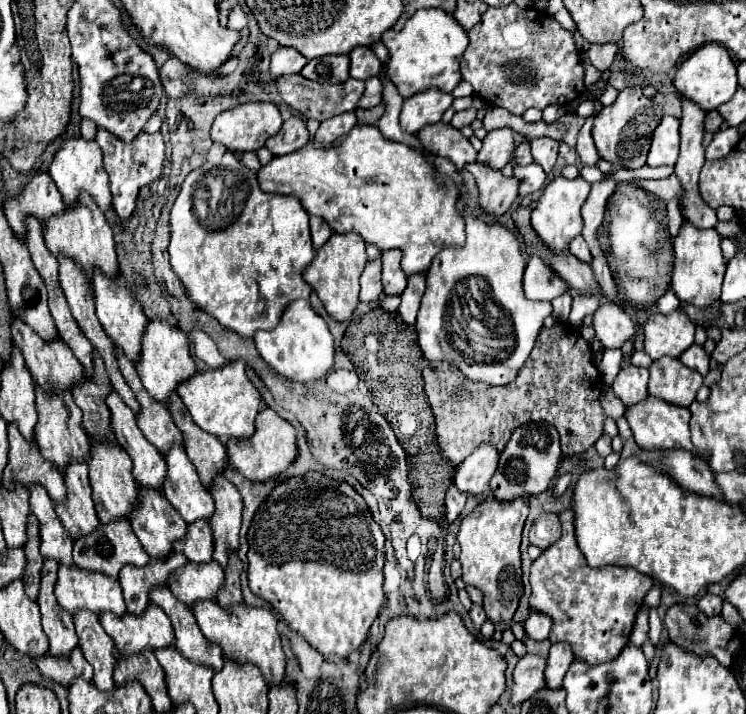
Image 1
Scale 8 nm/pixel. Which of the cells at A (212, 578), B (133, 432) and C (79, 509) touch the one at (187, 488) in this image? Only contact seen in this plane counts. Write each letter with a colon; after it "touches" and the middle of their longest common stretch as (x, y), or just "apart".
A: apart
B: touches (166, 474)
C: apart

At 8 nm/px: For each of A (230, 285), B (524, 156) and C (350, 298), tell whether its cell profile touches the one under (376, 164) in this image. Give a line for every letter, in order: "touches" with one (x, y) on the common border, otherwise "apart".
A: touches (282, 194)
B: apart
C: touches (352, 232)

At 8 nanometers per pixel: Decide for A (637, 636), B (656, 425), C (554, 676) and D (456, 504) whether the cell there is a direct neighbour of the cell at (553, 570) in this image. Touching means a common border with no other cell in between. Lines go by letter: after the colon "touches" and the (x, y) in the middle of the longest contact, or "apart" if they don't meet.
A: touches (634, 622)
B: apart
C: touches (567, 643)
D: apart

